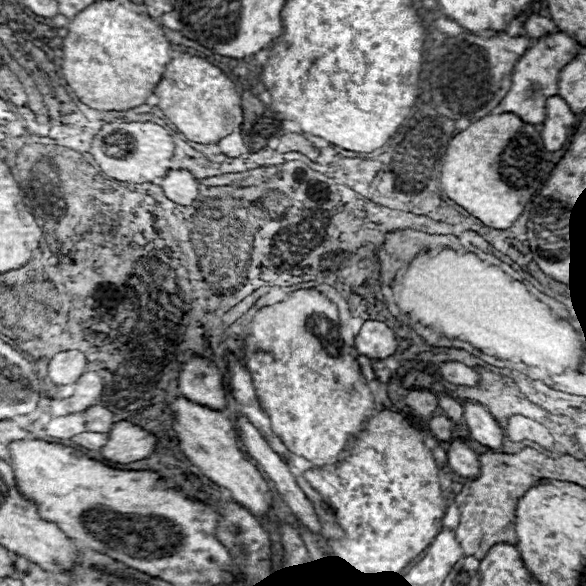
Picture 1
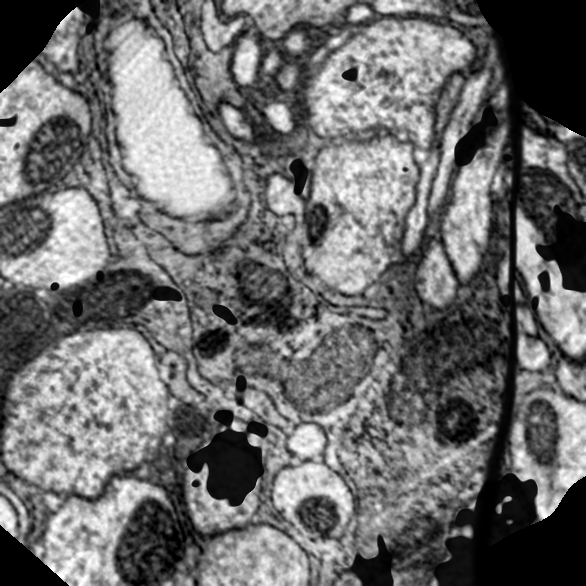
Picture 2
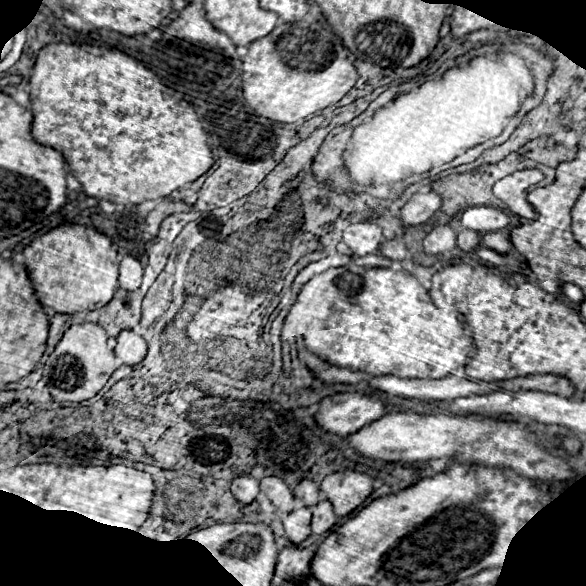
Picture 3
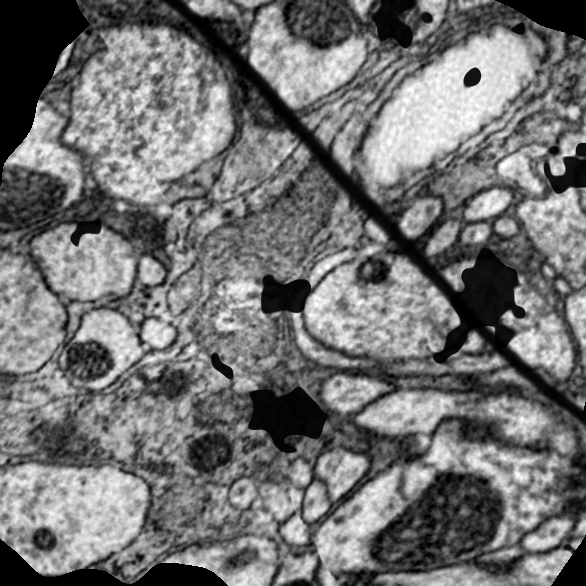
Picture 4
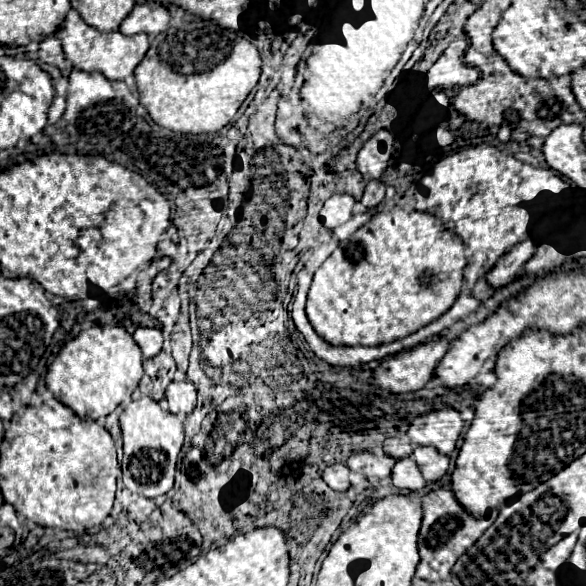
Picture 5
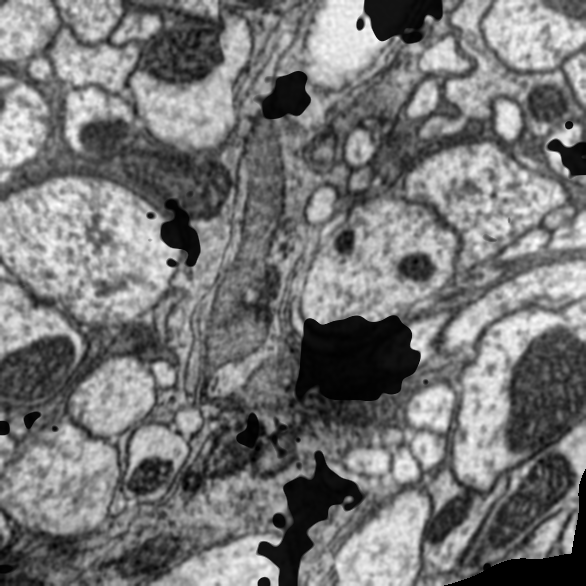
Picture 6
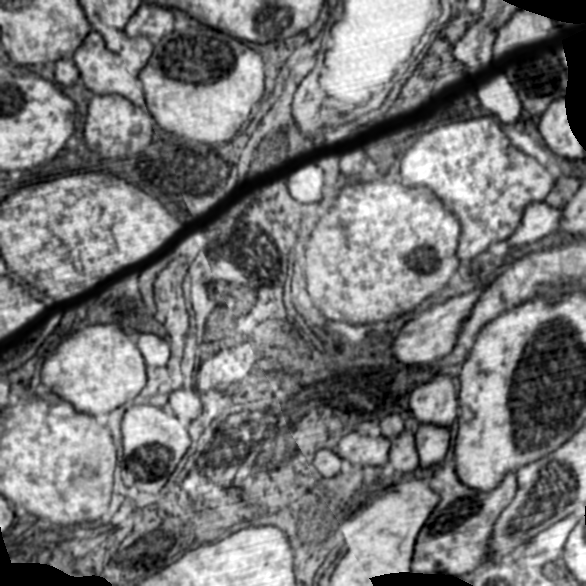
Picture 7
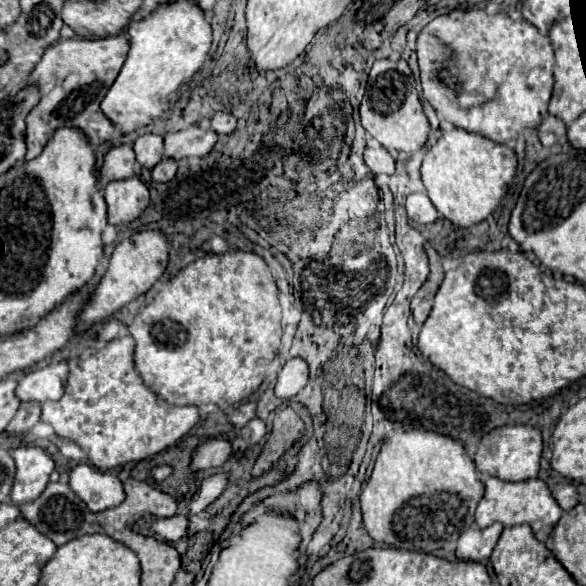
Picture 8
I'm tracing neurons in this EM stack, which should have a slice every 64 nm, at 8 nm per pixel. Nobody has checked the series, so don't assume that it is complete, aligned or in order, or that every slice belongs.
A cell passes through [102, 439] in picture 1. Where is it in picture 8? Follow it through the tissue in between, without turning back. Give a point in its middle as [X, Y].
[118, 163]

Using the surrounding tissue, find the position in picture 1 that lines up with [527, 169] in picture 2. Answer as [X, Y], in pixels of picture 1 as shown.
[193, 550]

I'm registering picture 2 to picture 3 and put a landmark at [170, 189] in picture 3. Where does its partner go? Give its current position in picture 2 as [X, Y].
[160, 373]

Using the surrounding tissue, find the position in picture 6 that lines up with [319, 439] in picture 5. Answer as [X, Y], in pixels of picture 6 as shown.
[317, 439]

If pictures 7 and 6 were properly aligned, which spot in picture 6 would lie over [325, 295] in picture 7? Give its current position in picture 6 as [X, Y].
[319, 310]

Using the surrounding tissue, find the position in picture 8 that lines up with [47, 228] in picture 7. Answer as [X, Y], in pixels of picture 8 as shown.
[564, 336]

